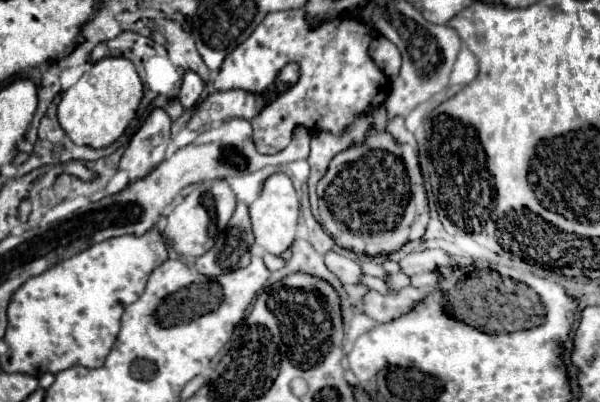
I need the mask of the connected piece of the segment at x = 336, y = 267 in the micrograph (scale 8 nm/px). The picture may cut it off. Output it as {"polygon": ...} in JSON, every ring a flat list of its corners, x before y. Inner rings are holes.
{"polygon":[[327,252,325,254,325,266,343,282,343,284,359,284,363,272,359,264,351,258,345,258,337,252]]}

